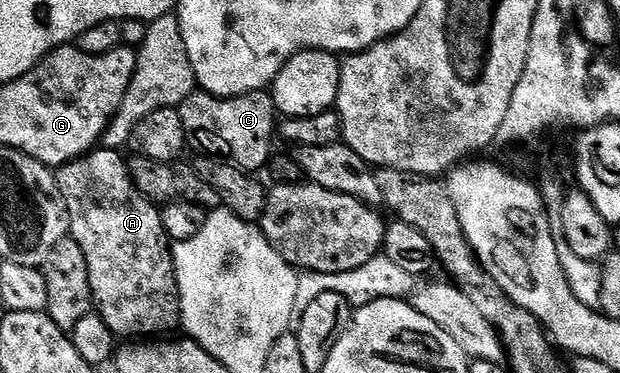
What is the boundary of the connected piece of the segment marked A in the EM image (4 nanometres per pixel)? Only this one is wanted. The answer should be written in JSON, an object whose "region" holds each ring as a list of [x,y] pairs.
{"region":[[[93,149],[87,155],[78,157],[74,161],[65,163],[63,167],[55,172],[56,184],[60,190],[60,195],[64,198],[64,204],[68,210],[68,222],[70,224],[70,238],[78,241],[82,253],[86,256],[86,265],[90,273],[90,289],[92,290],[92,302],[94,304],[95,314],[102,317],[102,321],[106,321],[106,325],[110,325],[110,329],[118,337],[124,335],[128,341],[140,341],[143,335],[152,335],[148,337],[164,337],[167,331],[172,331],[181,326],[180,321],[180,294],[178,293],[178,285],[176,284],[176,270],[172,264],[172,248],[166,229],[162,225],[162,217],[160,216],[161,208],[153,203],[151,199],[147,199],[143,193],[137,189],[132,180],[132,175],[128,172],[129,160],[123,159],[120,151],[110,151],[107,149]]]}

